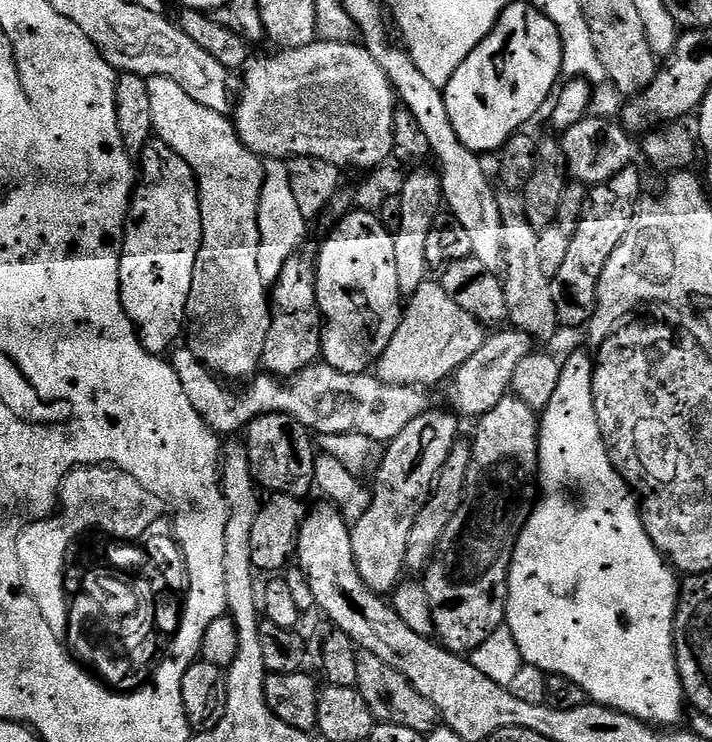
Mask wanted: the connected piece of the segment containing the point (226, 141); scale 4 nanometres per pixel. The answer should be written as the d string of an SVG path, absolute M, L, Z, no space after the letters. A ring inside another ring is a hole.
M149 76L147 77L147 82L148 89L150 90L150 111L154 118L152 131L163 144L170 146L170 150L174 150L174 154L178 154L178 158L182 158L185 163L192 168L192 175L196 177L196 186L200 189L202 242L198 250L198 258L196 259L196 266L194 268L194 282L192 283L190 298L188 299L188 311L186 313L186 346L211 370L211 372L215 372L217 376L223 378L225 381L236 382L232 380L240 380L239 382L244 382L257 375L258 369L261 367L264 359L264 347L266 346L266 334L270 330L270 318L272 317L270 292L266 287L266 282L262 278L262 270L258 270L258 246L260 245L258 212L260 210L262 182L264 181L264 164L262 163L261 157L253 154L250 149L243 144L240 140L240 135L236 133L235 123L233 123L225 113L215 112L206 106L201 106L199 102L194 102L194 98L190 98L190 94L186 94L186 90L182 90L182 86L178 86L178 82L174 82L165 76Z

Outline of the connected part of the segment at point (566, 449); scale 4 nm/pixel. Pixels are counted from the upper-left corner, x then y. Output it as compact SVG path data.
M572 352L560 365L558 387L554 390L554 398L544 405L540 416L540 470L538 488L544 493L540 501L535 501L526 526L516 543L512 569L508 579L508 615L506 626L514 634L514 642L518 642L518 650L524 663L533 664L553 676L565 676L570 682L578 682L588 695L589 701L605 704L607 708L616 708L631 716L637 716L648 724L657 726L676 726L680 719L685 719L686 697L684 687L676 665L676 605L680 598L681 585L677 573L664 555L656 548L644 525L641 505L628 483L621 478L618 470L610 462L610 454L606 450L606 442L602 438L602 430L598 426L598 414L594 410L594 394L592 393L592 369L594 360L584 352Z

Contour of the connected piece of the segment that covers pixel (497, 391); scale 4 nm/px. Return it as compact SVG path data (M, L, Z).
M504 330L493 331L496 333L493 336L491 333L485 339L482 350L478 350L478 354L474 354L474 358L470 358L462 367L456 369L451 377L453 404L451 407L461 417L479 418L485 416L490 410L494 410L494 406L498 406L498 402L502 402L502 398L509 395L514 370L518 370L518 364L522 362L522 358L526 358L534 351L534 341L525 332L500 331Z

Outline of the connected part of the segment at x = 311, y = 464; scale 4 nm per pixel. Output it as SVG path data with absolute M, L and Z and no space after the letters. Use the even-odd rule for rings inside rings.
M277 412L266 414L265 416L254 418L254 422L248 424L246 429L247 436L246 447L252 478L261 489L264 487L268 494L294 496L297 498L307 497L307 492L310 490L313 491L316 483L318 448L314 443L313 433L309 432L306 426L302 426L302 422L298 422L286 414L278 414Z

